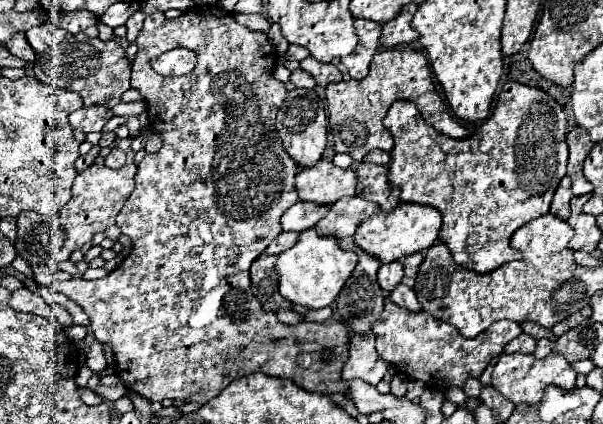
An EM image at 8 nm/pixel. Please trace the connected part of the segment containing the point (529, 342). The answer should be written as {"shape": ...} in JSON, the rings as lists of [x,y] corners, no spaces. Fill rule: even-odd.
{"shape":[[[520,334],[518,338],[514,338],[508,346],[504,354],[516,354],[516,352],[524,352],[524,354],[532,354],[536,350],[536,338],[528,336],[528,334]]]}

